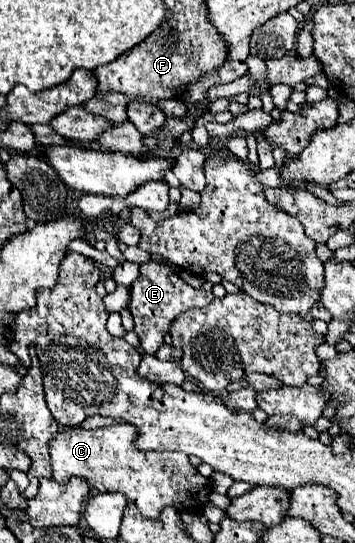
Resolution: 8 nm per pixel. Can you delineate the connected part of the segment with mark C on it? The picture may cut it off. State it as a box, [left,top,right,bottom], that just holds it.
[49,423,211,519]

